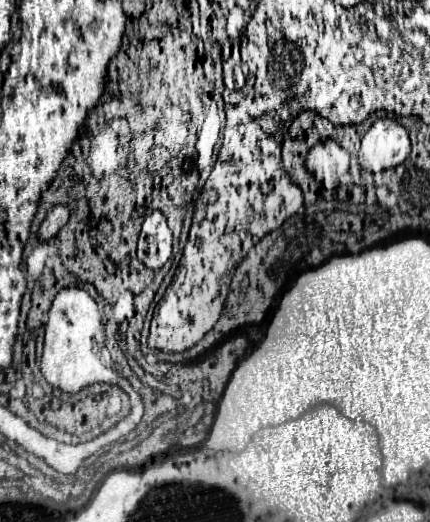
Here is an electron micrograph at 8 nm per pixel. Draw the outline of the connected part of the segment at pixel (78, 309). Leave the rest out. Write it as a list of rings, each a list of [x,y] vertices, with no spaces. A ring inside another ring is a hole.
[[[79,287],[61,289],[49,309],[45,325],[45,347],[41,357],[41,373],[46,381],[62,392],[77,394],[94,384],[113,385],[113,369],[101,363],[101,349],[105,347],[103,323],[95,299]]]

